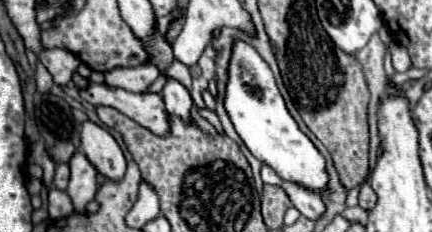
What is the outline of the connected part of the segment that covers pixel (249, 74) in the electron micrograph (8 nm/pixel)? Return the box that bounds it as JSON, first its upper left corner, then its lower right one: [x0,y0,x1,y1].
[225,38,327,190]

